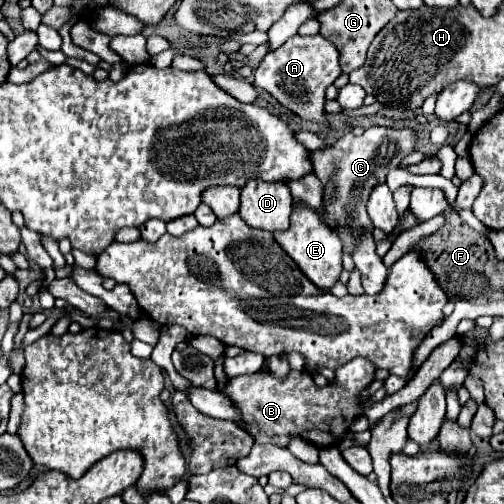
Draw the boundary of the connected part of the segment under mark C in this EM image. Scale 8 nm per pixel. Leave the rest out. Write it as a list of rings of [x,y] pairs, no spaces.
[[[370,126],[366,128],[366,132],[362,136],[354,136],[354,134],[344,134],[338,142],[334,142],[328,148],[322,150],[312,150],[310,152],[310,162],[314,168],[314,174],[322,180],[322,184],[326,186],[326,182],[332,176],[332,168],[338,168],[334,182],[336,182],[336,196],[338,200],[332,206],[324,206],[322,210],[322,220],[330,226],[334,224],[342,224],[352,228],[354,234],[362,232],[362,230],[370,230],[372,232],[372,222],[366,214],[366,200],[370,190],[378,184],[386,180],[386,174],[394,168],[400,166],[400,162],[412,154],[416,150],[416,130],[414,128],[388,128],[388,126]]]

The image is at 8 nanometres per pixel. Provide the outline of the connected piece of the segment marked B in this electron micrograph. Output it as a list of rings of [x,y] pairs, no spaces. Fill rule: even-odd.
[[[356,358],[340,366],[336,370],[336,384],[328,384],[326,388],[316,388],[308,372],[292,370],[284,380],[276,380],[268,372],[238,376],[228,380],[228,386],[220,388],[220,392],[232,398],[240,408],[256,442],[286,446],[290,434],[295,434],[318,448],[326,448],[332,447],[332,442],[339,445],[352,420],[362,412],[362,404],[356,398],[374,380],[374,372],[376,368],[368,360]]]

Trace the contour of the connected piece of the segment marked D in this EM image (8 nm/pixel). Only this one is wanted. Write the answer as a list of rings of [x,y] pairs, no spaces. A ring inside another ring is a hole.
[[[250,178],[240,194],[240,218],[252,226],[268,232],[286,230],[292,212],[292,194],[284,182],[264,182]]]

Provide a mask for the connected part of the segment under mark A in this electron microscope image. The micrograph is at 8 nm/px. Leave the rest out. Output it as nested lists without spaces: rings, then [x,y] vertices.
[[[292,36],[278,50],[266,54],[254,70],[254,84],[272,94],[284,108],[298,114],[302,120],[326,122],[326,88],[342,74],[338,64],[338,50],[324,36]]]

